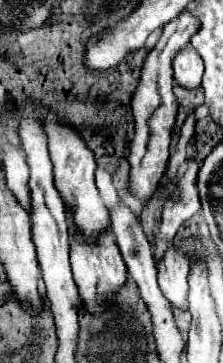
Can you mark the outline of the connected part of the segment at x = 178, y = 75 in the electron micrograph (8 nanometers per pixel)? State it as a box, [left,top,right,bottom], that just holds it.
[174,46,204,90]

